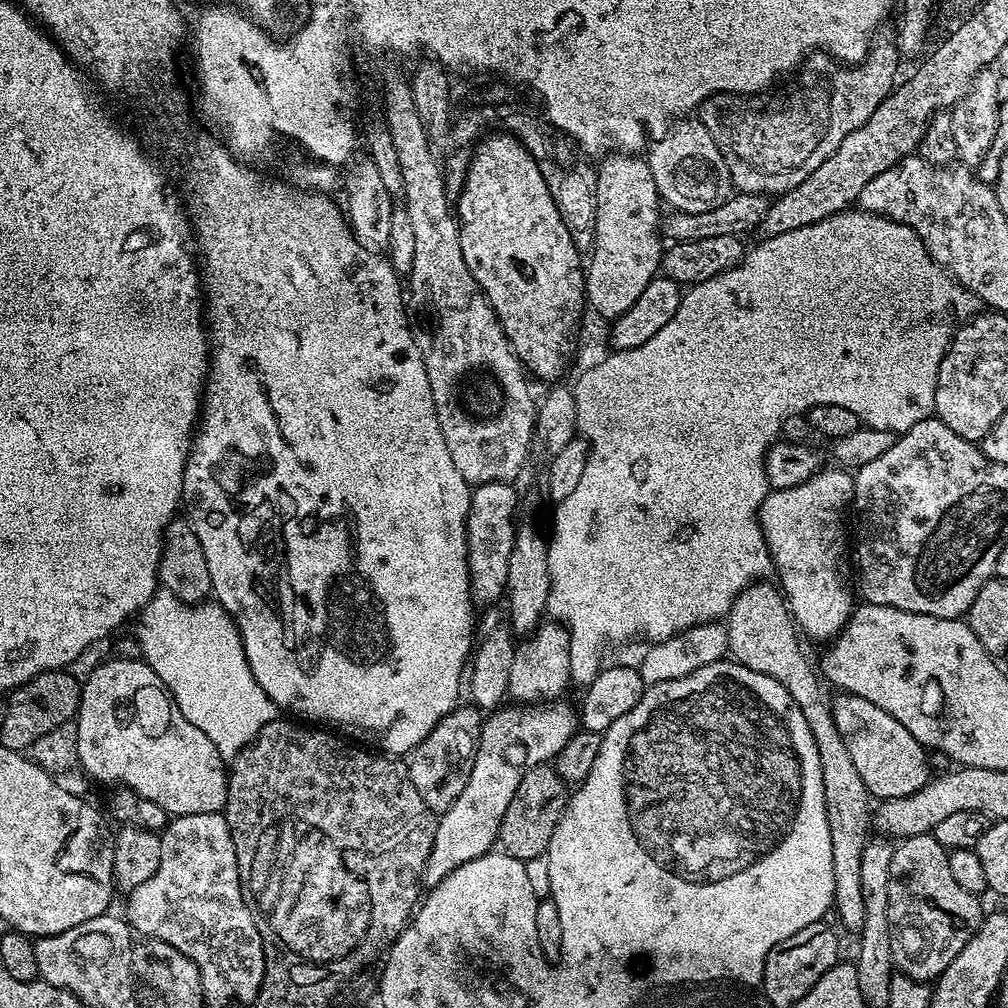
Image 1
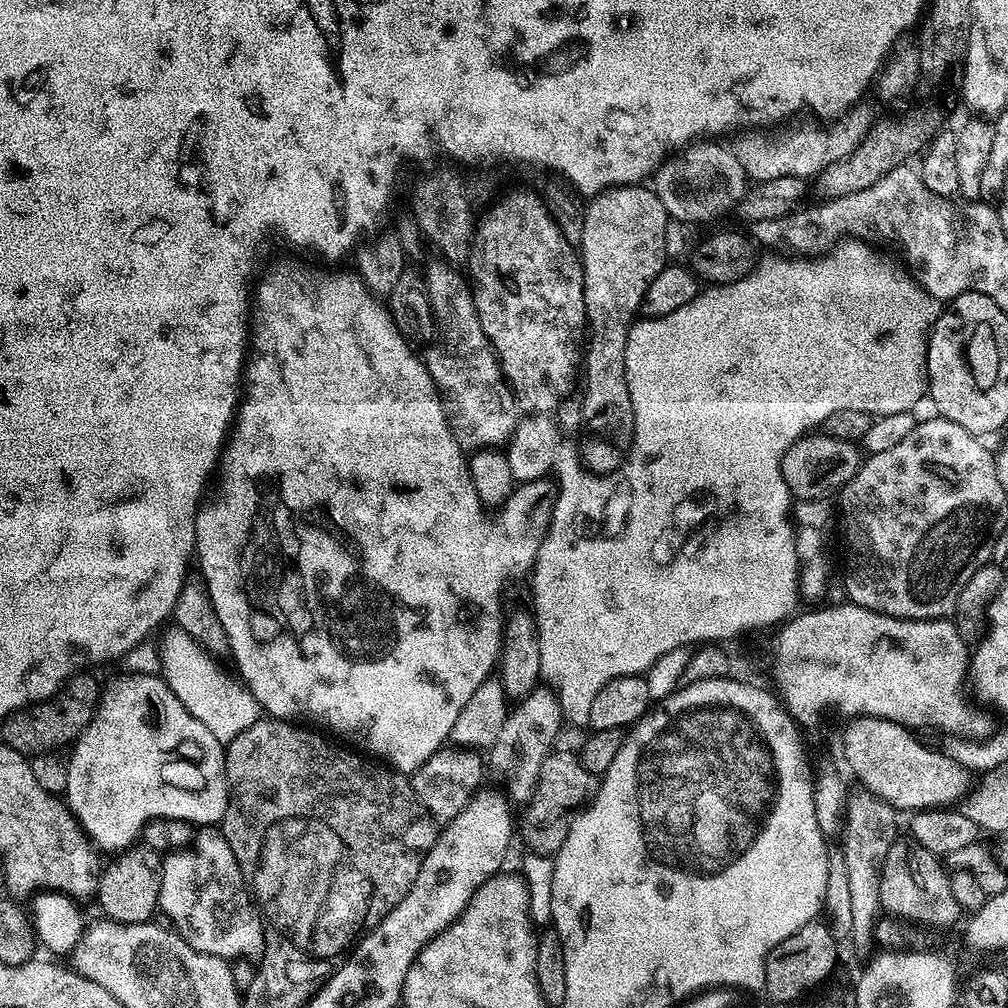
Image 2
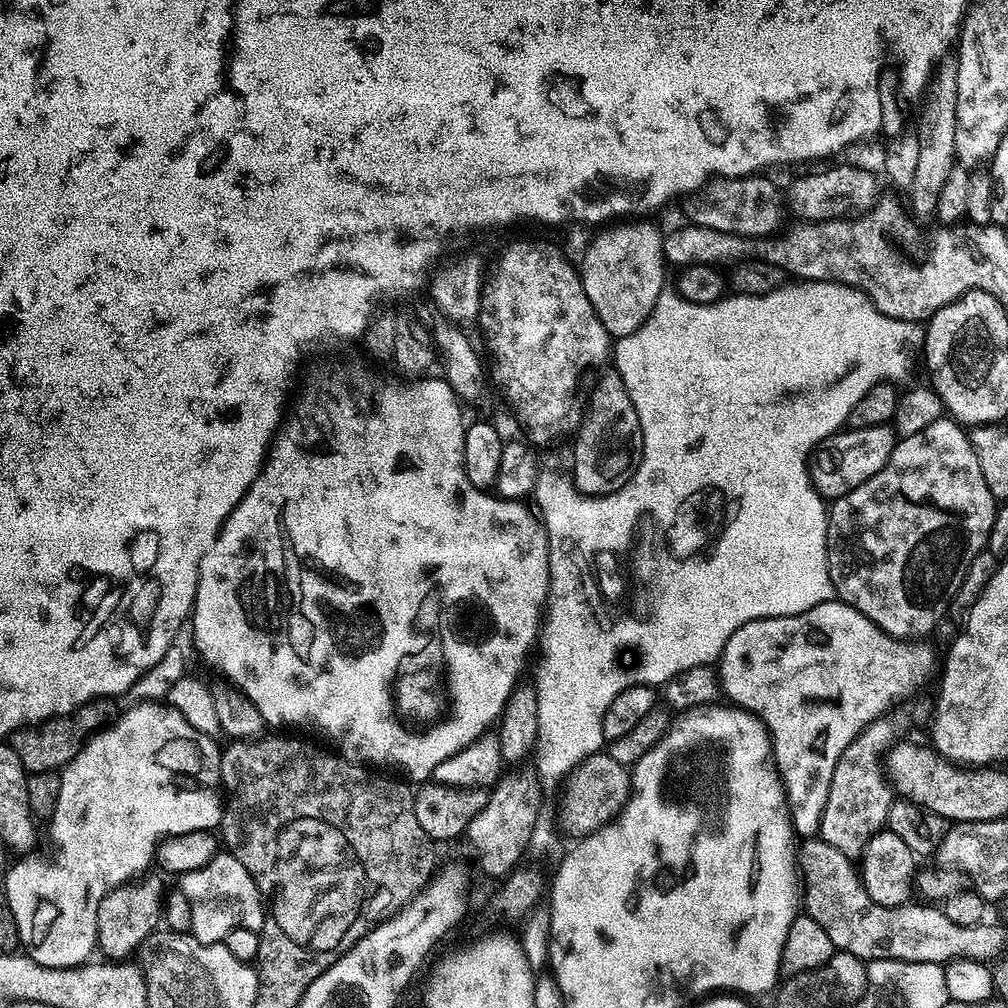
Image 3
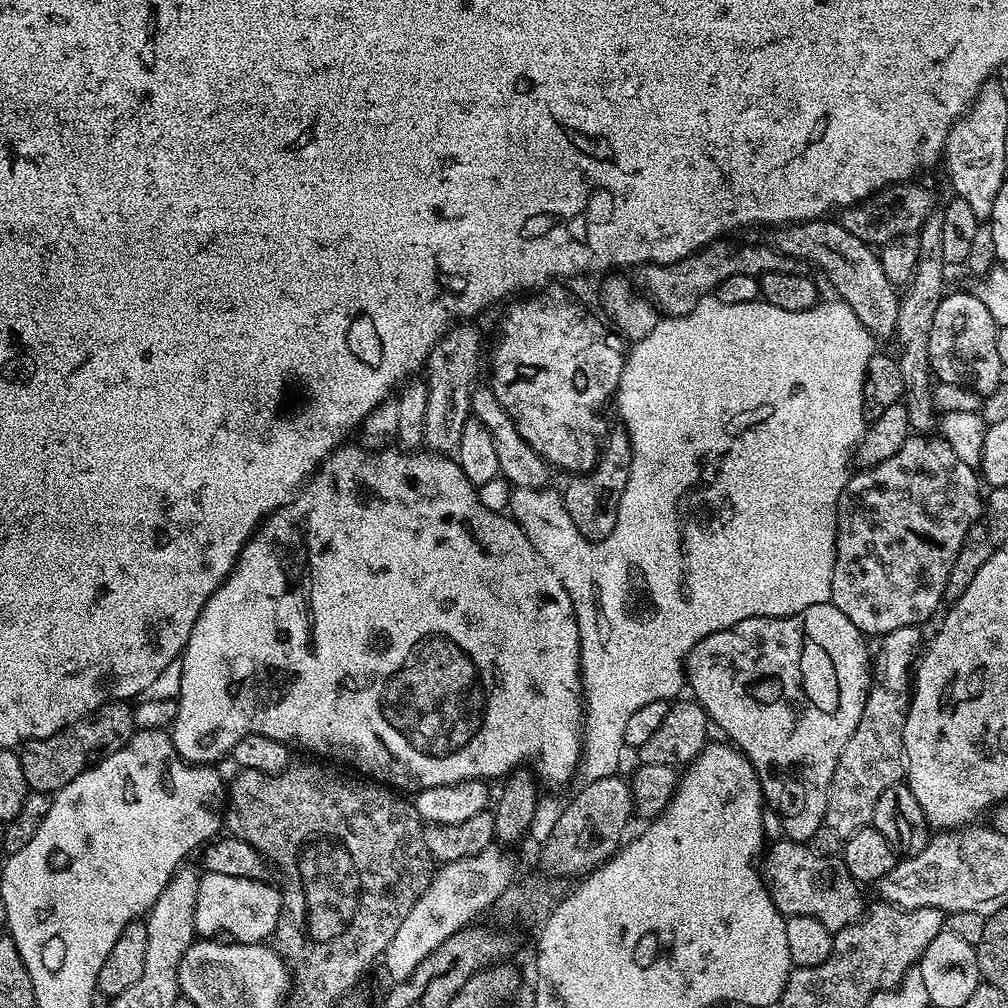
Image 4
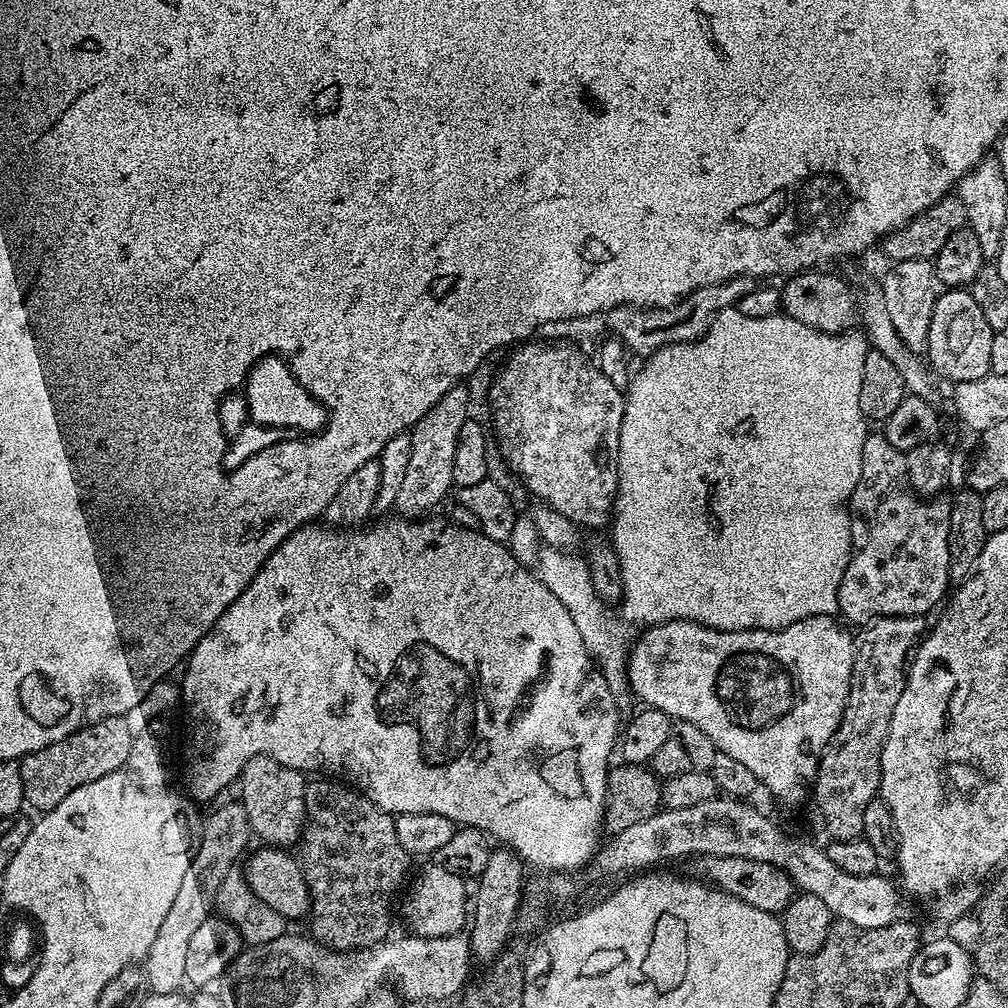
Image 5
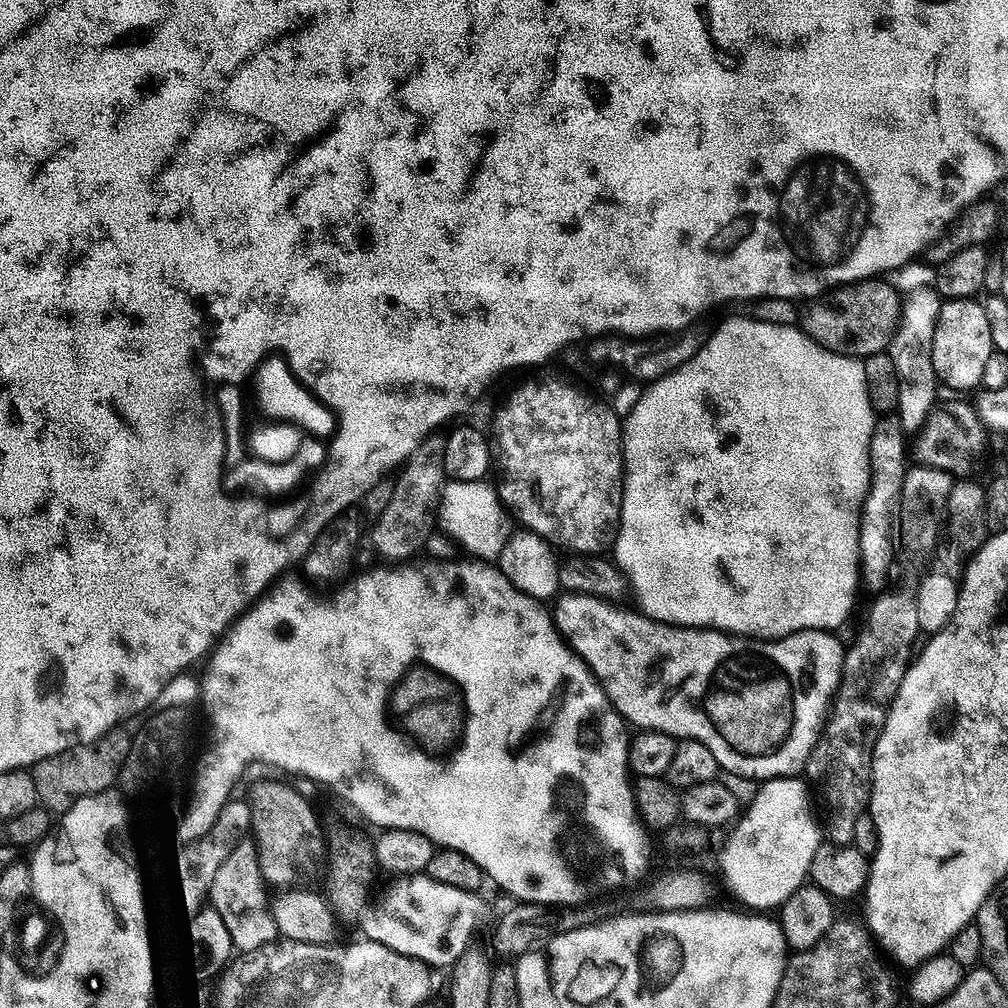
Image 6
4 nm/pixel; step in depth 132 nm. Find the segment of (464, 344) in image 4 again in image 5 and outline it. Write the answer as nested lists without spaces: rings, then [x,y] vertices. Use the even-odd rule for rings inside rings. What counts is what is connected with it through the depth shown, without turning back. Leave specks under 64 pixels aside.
[[[459,384],[451,388],[410,430],[412,454],[395,507],[401,515],[420,518],[436,507],[454,486],[454,453],[459,431],[470,418],[470,394]]]

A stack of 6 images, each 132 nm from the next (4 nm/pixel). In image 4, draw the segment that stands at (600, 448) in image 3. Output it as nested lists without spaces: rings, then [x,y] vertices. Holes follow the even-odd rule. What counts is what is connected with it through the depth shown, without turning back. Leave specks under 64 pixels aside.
[[[623,430],[611,432],[603,437],[596,465],[589,472],[573,475],[569,479],[572,481],[562,488],[566,514],[570,514],[577,530],[589,538],[597,535],[596,524],[611,526],[616,520],[616,507],[620,505],[620,492],[626,486],[628,464],[632,460],[628,433]]]

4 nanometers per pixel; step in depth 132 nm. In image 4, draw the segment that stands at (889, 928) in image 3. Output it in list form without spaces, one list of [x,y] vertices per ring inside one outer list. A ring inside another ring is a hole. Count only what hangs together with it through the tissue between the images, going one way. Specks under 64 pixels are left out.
[[[780,838],[777,844],[769,843],[762,856],[762,879],[764,885],[768,888],[768,893],[773,902],[776,903],[778,911],[789,916],[813,916],[826,926],[833,934],[841,932],[847,924],[855,924],[861,916],[865,915],[866,903],[861,885],[857,884],[851,876],[848,875],[847,868],[839,859],[832,856],[816,856],[816,852],[807,843],[798,840],[789,840]]]

